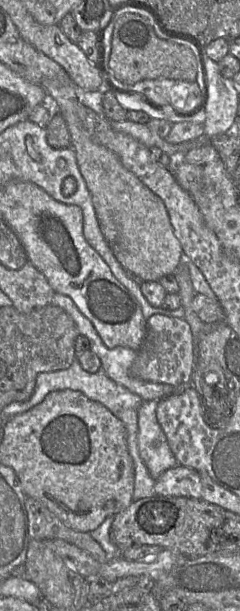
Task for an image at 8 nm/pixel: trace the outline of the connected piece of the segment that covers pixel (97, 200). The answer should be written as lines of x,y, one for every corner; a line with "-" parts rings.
45,79
40,84
53,102
55,111
65,120
71,135
71,146
76,154
77,164
91,193
92,203
100,230
115,258
128,273
139,281
158,281
175,273
182,256
182,247
174,234
163,200
153,193
137,176
127,170
120,158
106,147
91,140
85,129
87,108
79,102
79,89
74,85
62,85
57,80

